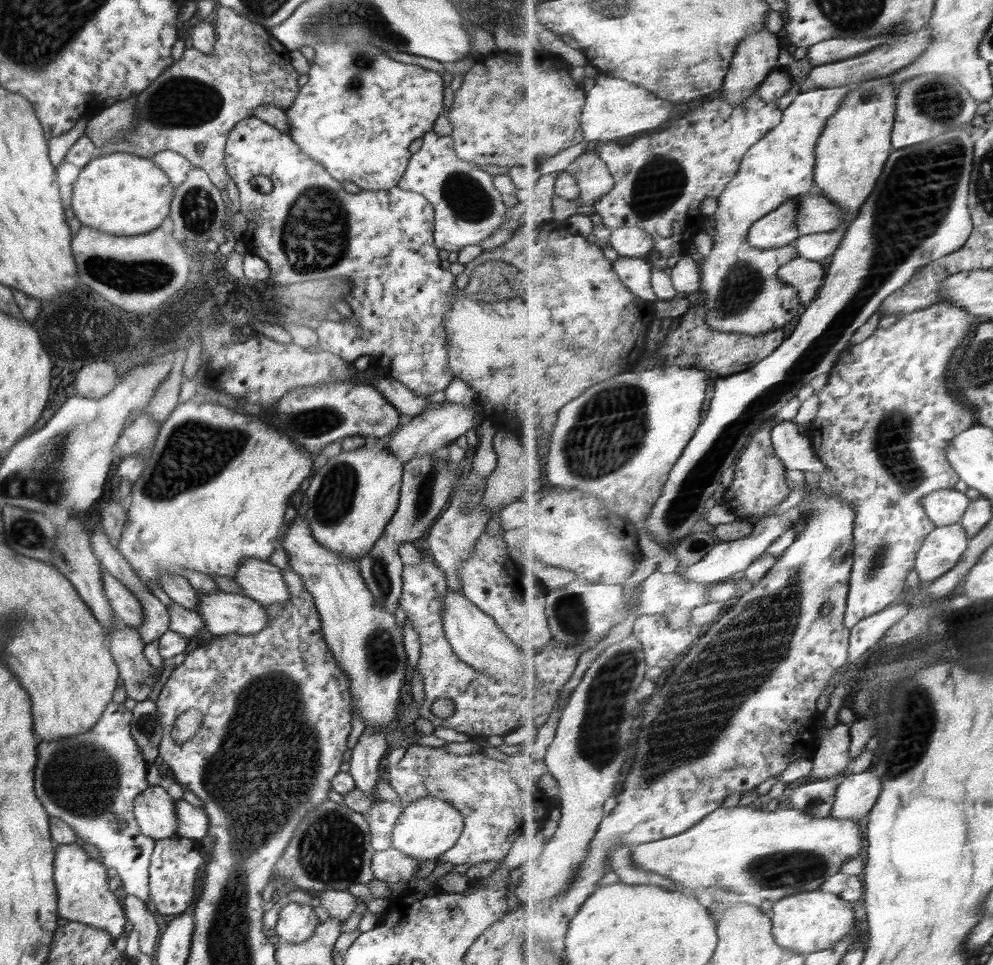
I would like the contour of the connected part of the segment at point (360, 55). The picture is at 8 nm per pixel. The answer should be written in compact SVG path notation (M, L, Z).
M316 42L314 59L310 61L308 79L301 86L288 110L288 134L308 157L324 166L341 184L354 182L366 190L388 190L396 187L410 160L409 146L416 138L430 133L436 118L444 113L446 83L435 72L418 65L407 65L386 56L376 46L350 48L342 42Z

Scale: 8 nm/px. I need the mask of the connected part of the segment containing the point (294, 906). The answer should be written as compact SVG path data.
M291 903L279 912L277 925L273 930L280 940L299 945L314 934L320 921L313 908L306 904Z

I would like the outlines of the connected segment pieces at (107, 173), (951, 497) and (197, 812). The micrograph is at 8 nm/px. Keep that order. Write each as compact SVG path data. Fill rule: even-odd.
M121 151L95 155L81 168L73 185L71 207L81 224L124 236L158 228L170 212L176 189L168 175L151 159Z
M955 489L938 490L926 498L927 513L938 527L952 526L961 522L973 500Z
M184 799L174 800L174 809L178 817L176 834L200 843L209 832L210 821L206 811L202 807L194 807Z

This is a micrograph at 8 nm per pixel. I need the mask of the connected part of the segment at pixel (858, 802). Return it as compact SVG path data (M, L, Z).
M873 767L860 774L848 774L838 788L837 802L832 815L844 819L869 816L884 792L882 777Z

